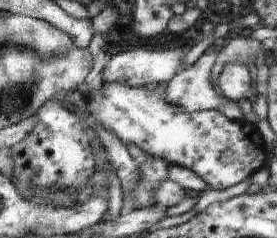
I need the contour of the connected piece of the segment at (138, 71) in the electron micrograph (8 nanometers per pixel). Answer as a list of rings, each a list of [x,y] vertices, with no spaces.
[[[135,48],[113,55],[98,84],[123,83],[128,87],[166,85],[184,67],[184,48],[146,51]]]

